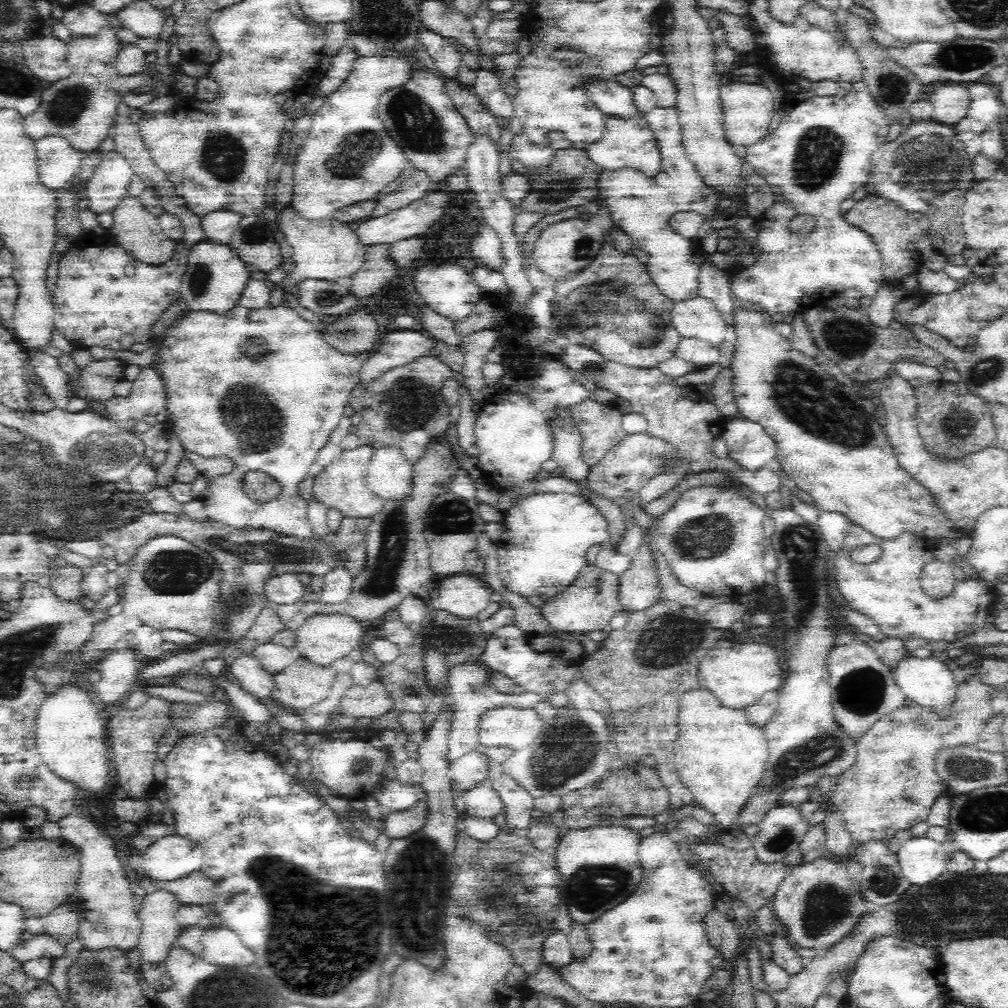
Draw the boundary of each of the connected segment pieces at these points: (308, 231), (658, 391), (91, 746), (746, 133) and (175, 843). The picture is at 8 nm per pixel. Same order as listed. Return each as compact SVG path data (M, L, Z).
M275 199L273 207L276 211L277 226L284 234L286 242L292 246L293 265L282 282L272 286L270 307L277 307L282 302L288 286L297 285L302 280L312 278L333 282L339 278L348 278L360 270L364 261L364 247L358 241L352 225L340 222L333 216L314 218L314 220L304 218L292 206L292 202L288 205L280 205Z
M569 343L564 346L562 364L568 369L582 372L589 381L596 384L597 388L608 389L619 398L630 402L634 414L638 414L647 421L647 435L664 441L671 448L672 456L660 466L659 474L672 472L674 468L686 462L691 475L712 473L732 476L755 488L756 492L764 496L780 488L780 478L776 474L775 465L768 465L759 470L748 470L730 457L719 459L715 455L714 442L721 438L729 418L722 415L710 397L707 400L708 396L705 395L700 395L699 398L688 396L688 392L675 385L672 378L664 375L657 367L634 368L604 360L603 356L591 348L586 348L586 345Z
M65 680L60 688L46 693L38 708L37 732L34 734L45 764L58 776L85 790L81 791L83 795L104 790L110 772L106 726L92 699L84 686L74 680Z
M730 82L722 85L721 107L723 110L723 125L729 142L750 146L760 142L770 130L770 120L773 116L773 98L770 90L760 83Z
M171 832L151 844L140 862L146 876L170 882L200 871L202 852L195 842Z

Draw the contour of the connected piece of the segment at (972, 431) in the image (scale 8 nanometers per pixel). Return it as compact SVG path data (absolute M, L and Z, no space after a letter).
M963 379L956 383L938 380L923 384L914 393L918 402L916 421L928 451L942 457L960 457L988 448L995 440L991 404L972 393Z

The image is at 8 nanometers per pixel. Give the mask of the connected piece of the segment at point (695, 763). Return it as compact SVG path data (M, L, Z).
M706 688L692 690L684 696L678 728L673 750L675 765L680 780L692 793L693 802L714 816L720 832L738 828L740 813L765 775L768 746L764 730L748 724L744 709L732 710L720 706L712 692L706 692Z

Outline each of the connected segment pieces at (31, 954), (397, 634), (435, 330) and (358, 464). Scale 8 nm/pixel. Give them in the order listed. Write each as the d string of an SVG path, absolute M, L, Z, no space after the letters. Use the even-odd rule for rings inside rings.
M38 935L32 940L24 941L20 946L16 946L10 951L10 955L16 962L23 965L30 962L30 960L43 957L60 960L65 952L65 948L62 948L54 938Z
M398 609L388 611L386 616L382 616L380 622L384 622L382 628L380 628L380 630L384 630L384 638L400 649L400 656L394 662L378 668L378 675L381 676L380 682L387 688L388 694L392 699L392 711L399 715L402 713L416 713L420 715L420 719L422 719L427 730L428 726L432 724L432 720L436 718L436 714L442 708L453 708L451 693L442 697L442 695L434 695L426 687L424 665L422 664L422 660L425 657L422 654L422 637L420 637L420 634L412 631L409 626L400 622Z
M424 306L421 310L421 322L423 322L423 330L437 341L461 348L465 341L466 334L457 331L456 322L450 320L447 316L433 311L428 306Z
M358 445L353 450L346 450L313 479L312 496L326 508L334 508L346 518L368 518L374 516L382 508L384 500L372 492L366 484L367 467L372 457L373 449L370 445Z

